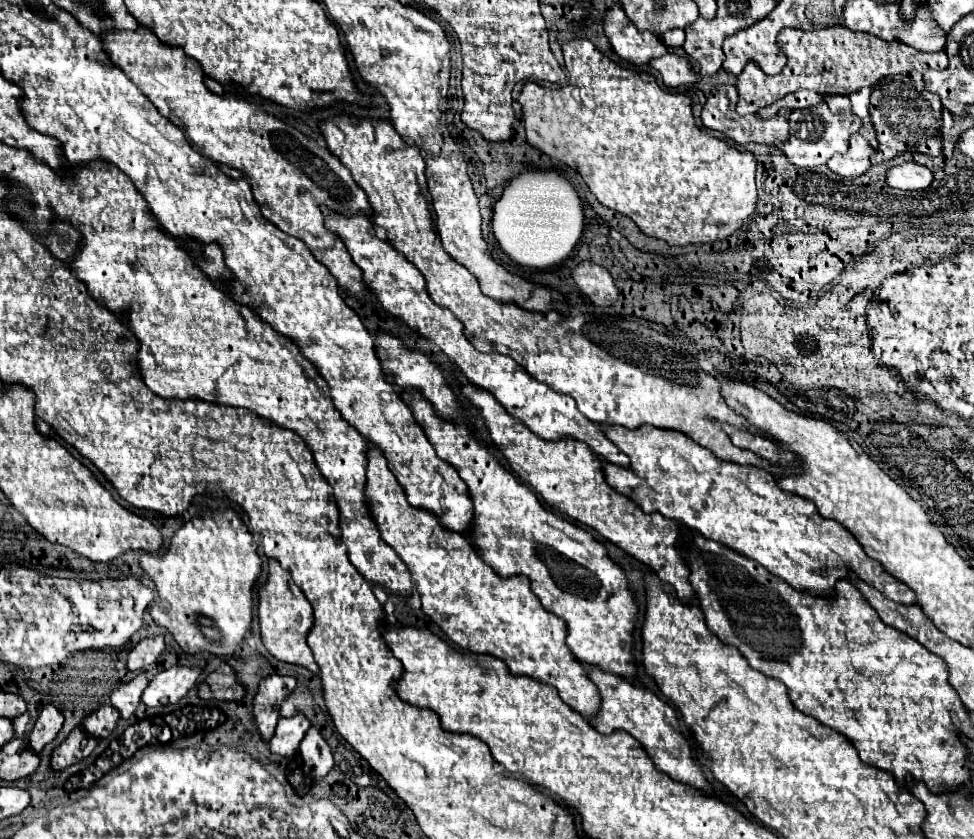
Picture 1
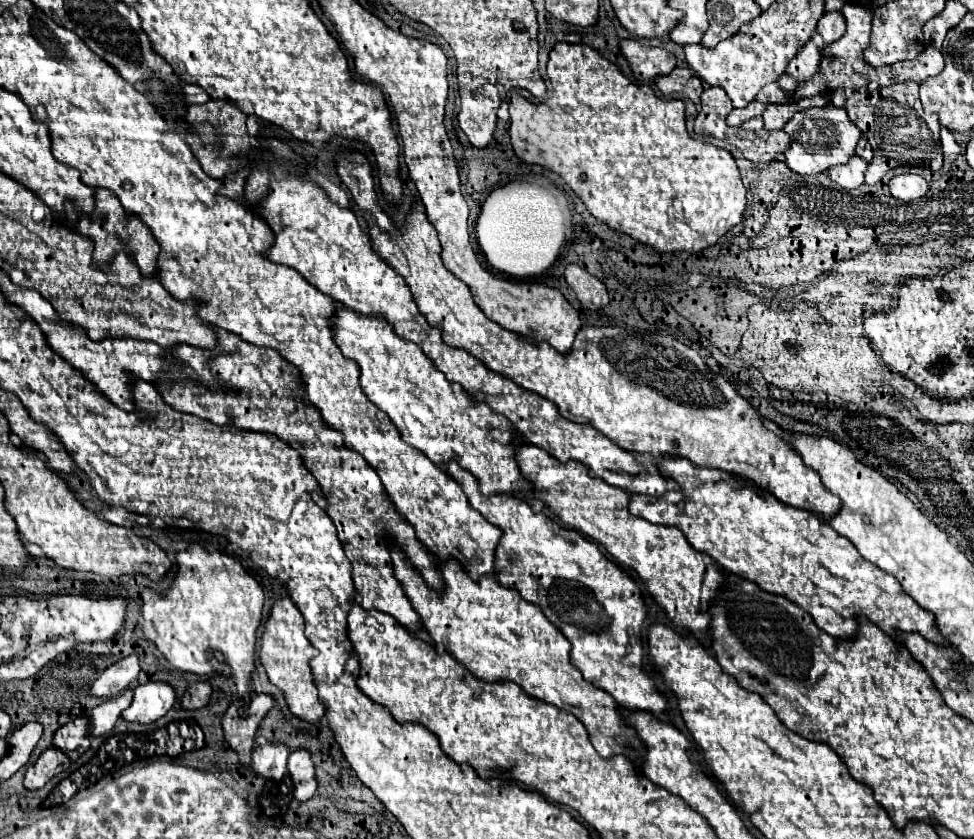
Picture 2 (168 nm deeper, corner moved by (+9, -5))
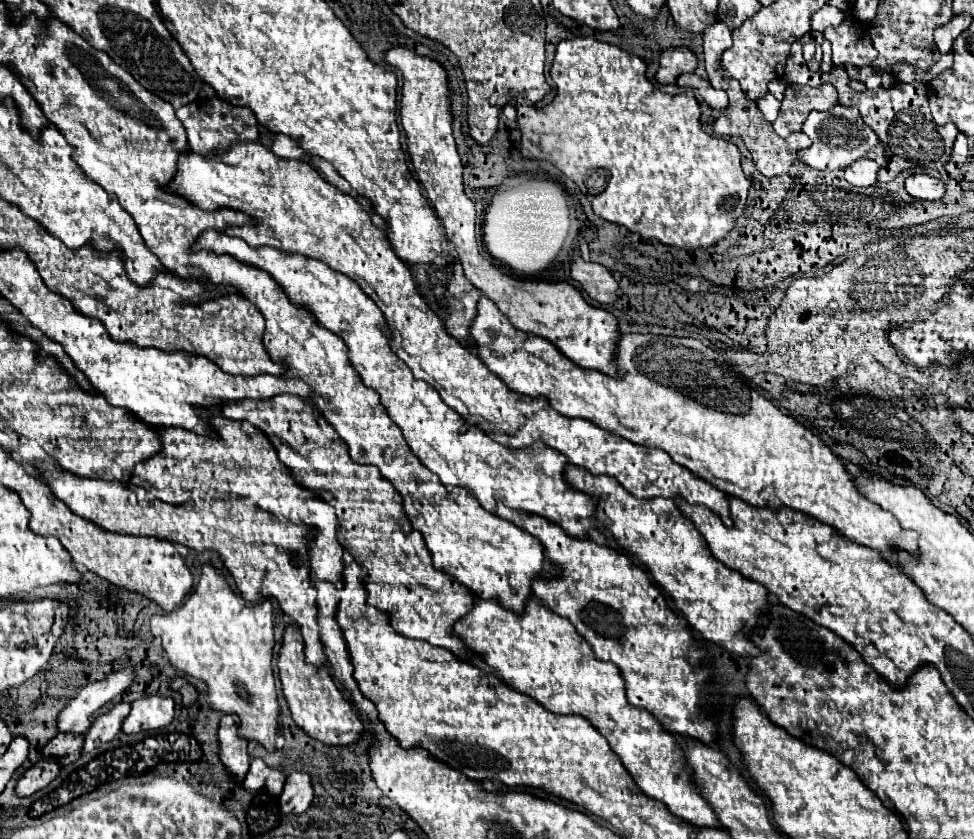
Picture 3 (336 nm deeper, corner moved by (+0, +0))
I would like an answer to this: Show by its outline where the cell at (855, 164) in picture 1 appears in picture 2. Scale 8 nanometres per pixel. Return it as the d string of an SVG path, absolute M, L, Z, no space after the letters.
M853 156L847 164L831 166L831 170L827 170L827 174L839 186L843 186L847 190L853 190L853 188L859 188L863 184L863 174L867 170L867 164L869 162L865 158Z

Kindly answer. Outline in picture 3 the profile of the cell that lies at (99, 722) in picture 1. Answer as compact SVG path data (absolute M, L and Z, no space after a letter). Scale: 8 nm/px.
M58 733L54 739L50 739L44 747L42 747L42 757L54 757L58 759L58 763L62 767L74 763L76 759L80 759L80 751L82 751L84 739L82 735L72 735L72 733Z

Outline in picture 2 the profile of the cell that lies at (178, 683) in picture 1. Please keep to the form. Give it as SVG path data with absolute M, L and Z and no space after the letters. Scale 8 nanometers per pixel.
M147 682L135 688L131 706L123 712L129 722L151 724L163 718L175 702L175 688L167 682Z

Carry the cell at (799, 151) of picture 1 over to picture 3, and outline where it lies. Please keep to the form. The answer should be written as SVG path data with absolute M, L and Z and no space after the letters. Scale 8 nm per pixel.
M834 105L828 111L812 111L808 115L802 131L812 139L812 147L800 151L798 157L812 169L820 169L820 171L846 169L856 159L866 157L866 153L872 151L878 143L876 133L872 133L872 129L868 129L868 125L864 125L856 107Z

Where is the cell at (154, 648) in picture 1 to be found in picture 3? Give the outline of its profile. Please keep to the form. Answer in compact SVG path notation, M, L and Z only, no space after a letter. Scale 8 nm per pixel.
M122 669L110 673L106 679L90 683L80 689L80 693L60 711L56 727L60 733L84 735L92 727L94 715L100 707L110 703L116 695L122 695L134 681L134 669Z

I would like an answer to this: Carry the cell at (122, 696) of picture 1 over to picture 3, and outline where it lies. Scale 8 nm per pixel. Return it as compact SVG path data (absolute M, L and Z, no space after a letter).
M118 703L110 711L106 711L104 715L96 717L94 725L90 727L90 731L84 737L82 753L90 753L90 751L102 747L104 743L112 741L120 733L122 721L124 721L124 717L128 717L128 713L130 713L130 705L128 703Z

